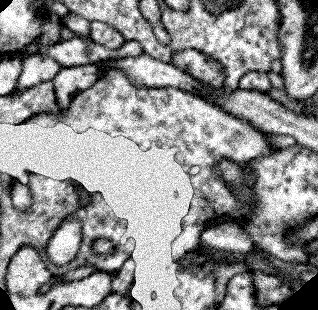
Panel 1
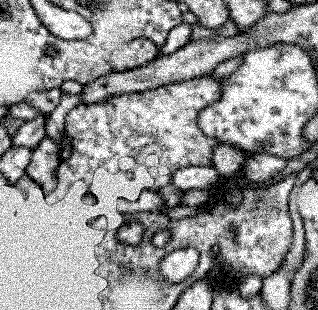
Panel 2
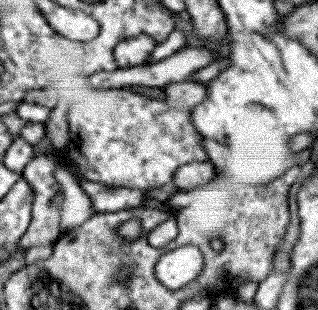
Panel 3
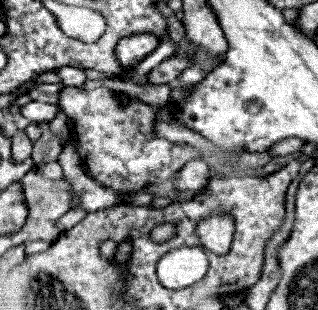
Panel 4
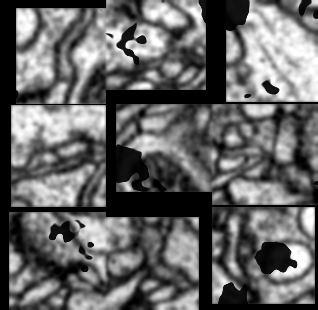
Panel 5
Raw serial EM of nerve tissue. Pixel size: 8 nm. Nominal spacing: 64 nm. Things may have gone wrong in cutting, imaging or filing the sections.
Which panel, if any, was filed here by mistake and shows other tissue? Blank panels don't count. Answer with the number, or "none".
none

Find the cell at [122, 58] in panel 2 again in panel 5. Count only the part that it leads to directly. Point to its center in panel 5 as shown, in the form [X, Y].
[120, 265]

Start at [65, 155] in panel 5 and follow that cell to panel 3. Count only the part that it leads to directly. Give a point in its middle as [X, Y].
[303, 142]

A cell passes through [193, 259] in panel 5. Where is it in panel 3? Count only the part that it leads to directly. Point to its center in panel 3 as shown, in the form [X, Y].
[210, 21]

